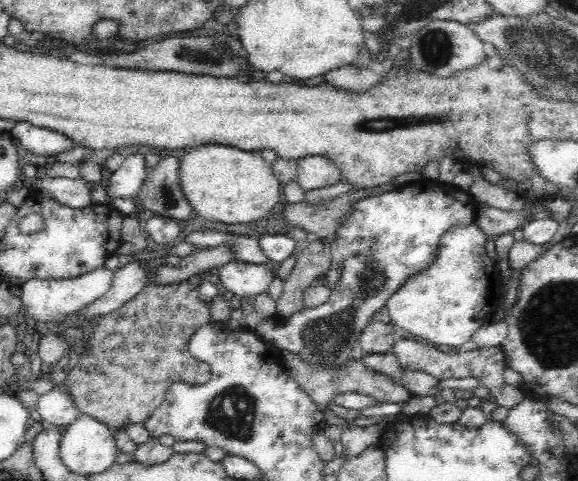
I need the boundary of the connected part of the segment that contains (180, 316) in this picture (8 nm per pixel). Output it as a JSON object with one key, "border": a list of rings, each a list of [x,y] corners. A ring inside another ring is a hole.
{"border":[[[196,280],[167,286],[146,284],[120,309],[98,319],[80,361],[63,381],[79,413],[100,420],[115,435],[129,423],[143,424],[173,384],[206,383],[210,366],[190,355],[186,345],[194,331],[210,322],[210,306],[200,299]]]}

